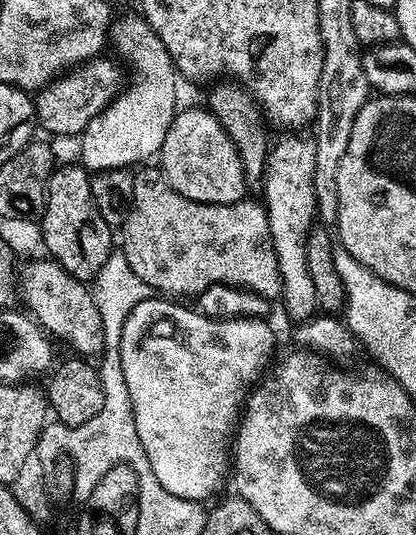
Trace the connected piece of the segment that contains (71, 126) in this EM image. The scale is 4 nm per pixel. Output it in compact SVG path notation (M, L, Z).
M103 59L85 60L74 65L38 89L33 100L34 119L37 124L39 120L40 126L55 136L78 137L82 134L89 126L89 122L93 122L93 118L97 118L97 114L101 114L101 110L105 110L121 91L120 65L114 59L111 59L112 61Z

